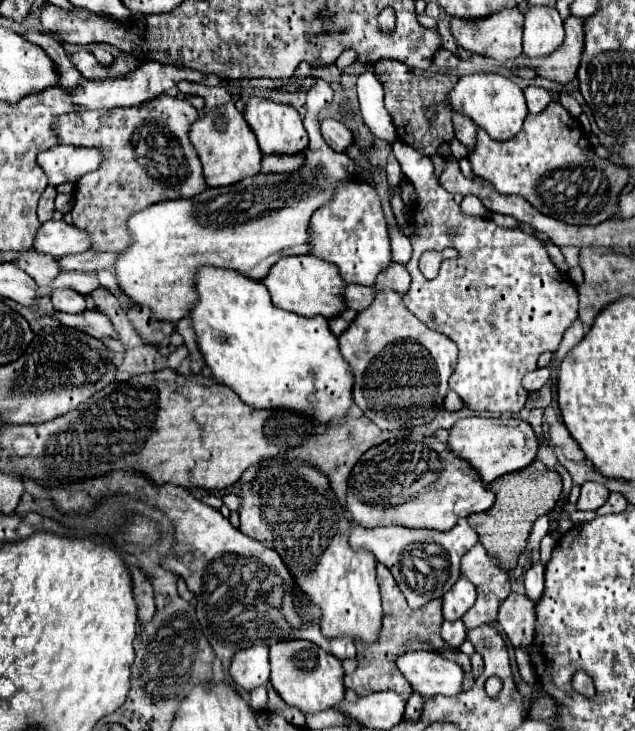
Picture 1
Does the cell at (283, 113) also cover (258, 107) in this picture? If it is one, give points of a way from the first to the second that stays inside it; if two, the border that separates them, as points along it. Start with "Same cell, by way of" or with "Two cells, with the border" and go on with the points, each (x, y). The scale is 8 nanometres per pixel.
Same cell, by way of (271, 106)

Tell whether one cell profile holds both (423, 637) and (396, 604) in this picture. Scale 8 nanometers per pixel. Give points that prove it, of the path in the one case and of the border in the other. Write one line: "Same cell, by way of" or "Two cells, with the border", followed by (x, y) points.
Same cell, by way of (407, 623)

